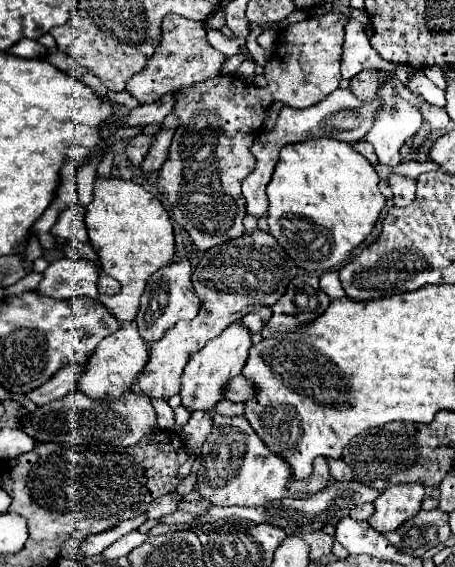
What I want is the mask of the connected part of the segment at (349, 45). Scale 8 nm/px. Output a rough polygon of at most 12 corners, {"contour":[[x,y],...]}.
{"contour":[[347,17],[341,75],[363,69],[389,69],[369,45],[363,23]]}

